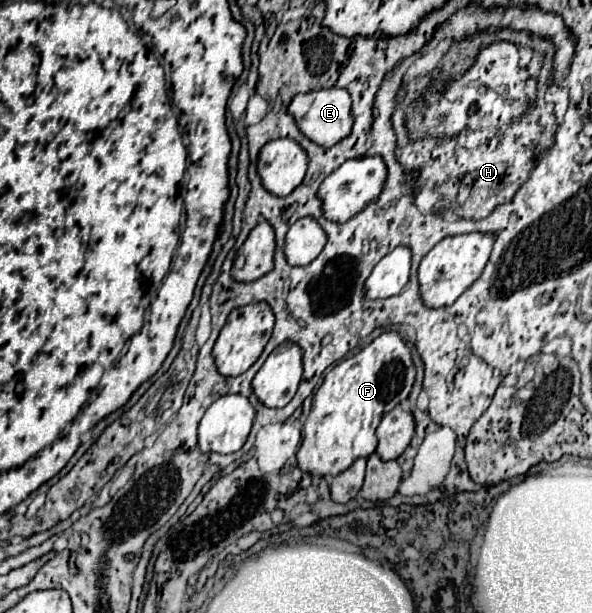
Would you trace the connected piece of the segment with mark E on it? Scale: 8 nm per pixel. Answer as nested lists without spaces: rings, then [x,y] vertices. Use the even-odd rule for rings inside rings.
[[[323,88],[307,94],[297,94],[291,104],[287,106],[287,114],[293,116],[297,128],[315,144],[319,146],[333,146],[341,138],[345,138],[351,132],[353,116],[351,116],[351,98],[345,88]]]

